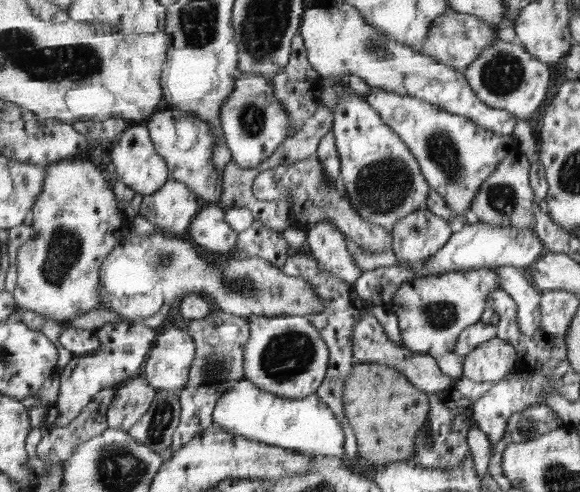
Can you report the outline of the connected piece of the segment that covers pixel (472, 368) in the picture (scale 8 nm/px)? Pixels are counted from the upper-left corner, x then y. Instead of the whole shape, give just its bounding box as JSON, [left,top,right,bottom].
[463,336,519,382]

